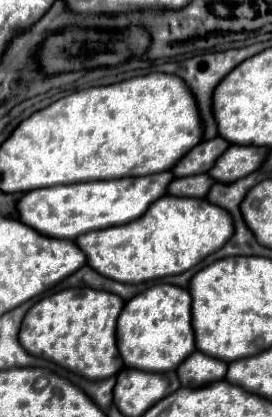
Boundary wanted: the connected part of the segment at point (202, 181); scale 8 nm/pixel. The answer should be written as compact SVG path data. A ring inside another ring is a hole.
M207 173L191 175L191 177L179 177L169 185L167 193L179 195L179 197L207 197L207 191L213 183L215 183L215 179L211 179Z

